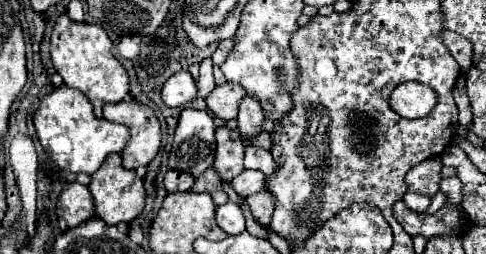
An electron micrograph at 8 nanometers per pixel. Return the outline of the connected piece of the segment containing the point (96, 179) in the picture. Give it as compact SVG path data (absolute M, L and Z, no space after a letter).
M109 154L109 158L105 158L101 168L91 174L89 192L93 196L95 214L101 220L105 220L109 226L117 226L121 222L129 224L133 218L137 218L141 214L141 210L145 206L143 180L133 170L125 170L121 166L121 156L119 154Z

